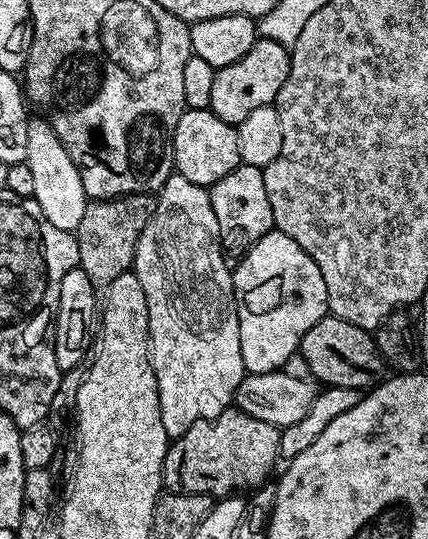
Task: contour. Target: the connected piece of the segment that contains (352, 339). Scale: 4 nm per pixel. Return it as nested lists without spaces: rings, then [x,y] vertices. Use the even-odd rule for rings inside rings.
[[[331,314],[323,316],[306,330],[298,351],[306,360],[306,366],[310,366],[312,379],[330,388],[368,390],[386,372],[386,363],[376,345],[375,335],[367,328],[359,328]]]

